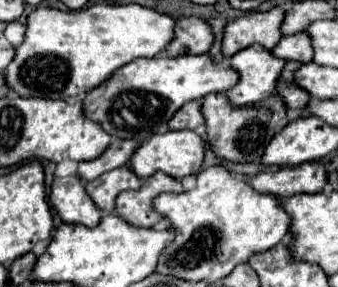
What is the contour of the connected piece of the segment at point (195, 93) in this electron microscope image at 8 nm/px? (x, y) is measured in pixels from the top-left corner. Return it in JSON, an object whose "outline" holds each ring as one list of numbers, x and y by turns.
{"outline":[[182,55,182,57,152,57,136,59,116,69,110,79,88,91,82,101,86,119,100,123,102,129,118,139,144,141,146,135,162,133,172,115,188,101,200,101,208,93,220,93,234,87,238,75,230,67,216,67,210,55]]}

